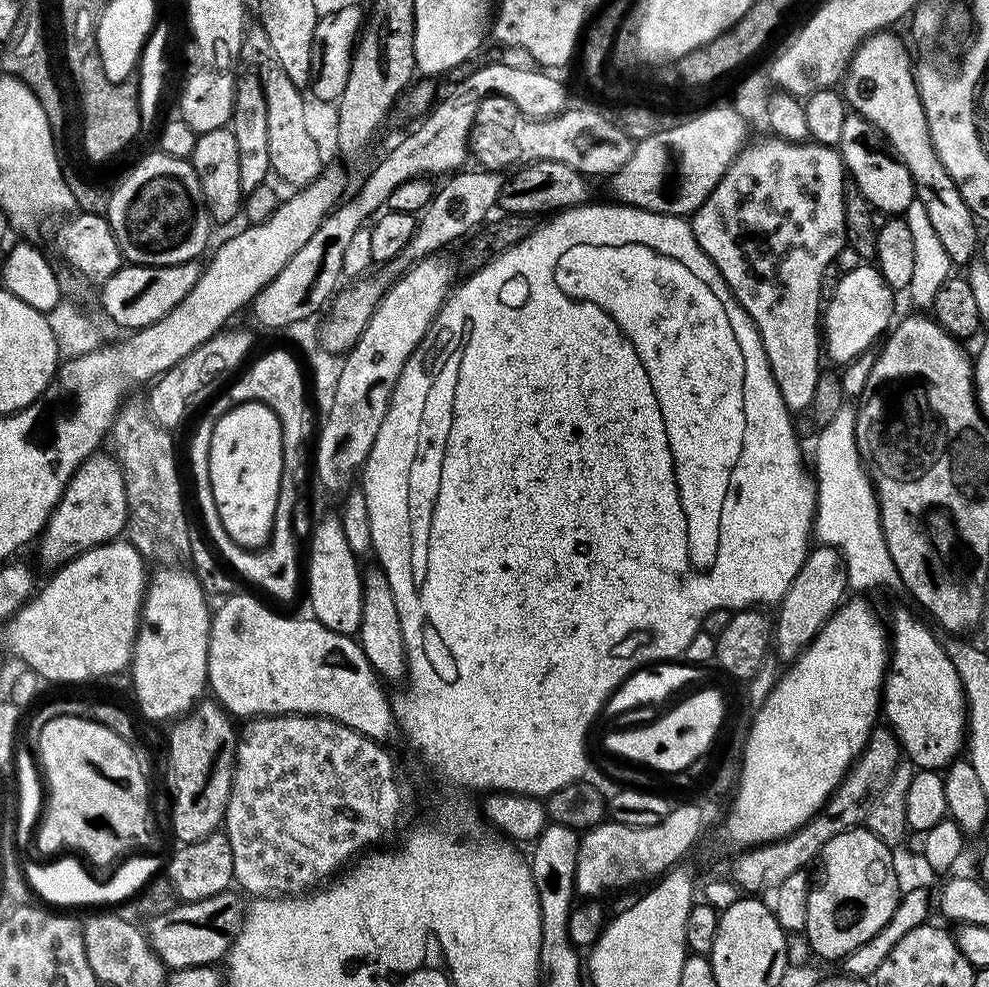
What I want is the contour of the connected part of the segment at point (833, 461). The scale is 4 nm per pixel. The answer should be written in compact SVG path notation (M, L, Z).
M855 407L840 408L836 416L825 422L816 440L812 468L816 481L814 534L820 544L837 548L843 554L849 589L860 594L862 590L881 585L888 588L900 600L898 602L909 601L909 590L897 573L897 567L890 558L889 547L886 546L875 488L857 449Z

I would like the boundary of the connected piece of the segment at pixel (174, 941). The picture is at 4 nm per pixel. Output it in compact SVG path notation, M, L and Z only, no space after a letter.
M229 890L198 902L180 902L174 910L158 914L147 921L148 941L165 968L175 970L203 964L215 965L227 957L233 940L244 925L246 911L245 901L240 901L234 893L235 891Z

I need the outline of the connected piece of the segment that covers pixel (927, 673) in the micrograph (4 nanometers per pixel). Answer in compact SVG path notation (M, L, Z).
M906 607L900 609L890 620L890 659L888 671L884 678L882 693L882 716L887 727L900 740L903 755L916 763L920 770L944 770L961 755L966 744L966 725L968 723L968 702L965 700L964 688L959 680L958 670L946 656L943 643L918 617L907 612Z

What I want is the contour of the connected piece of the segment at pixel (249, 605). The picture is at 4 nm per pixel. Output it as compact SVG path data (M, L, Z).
M229 595L221 603L225 604L211 613L207 687L216 695L213 696L215 703L233 718L325 716L358 730L366 738L388 742L392 732L397 731L392 700L384 693L385 685L353 637L338 634L314 618L299 620L296 616L279 616L262 601L238 595Z

